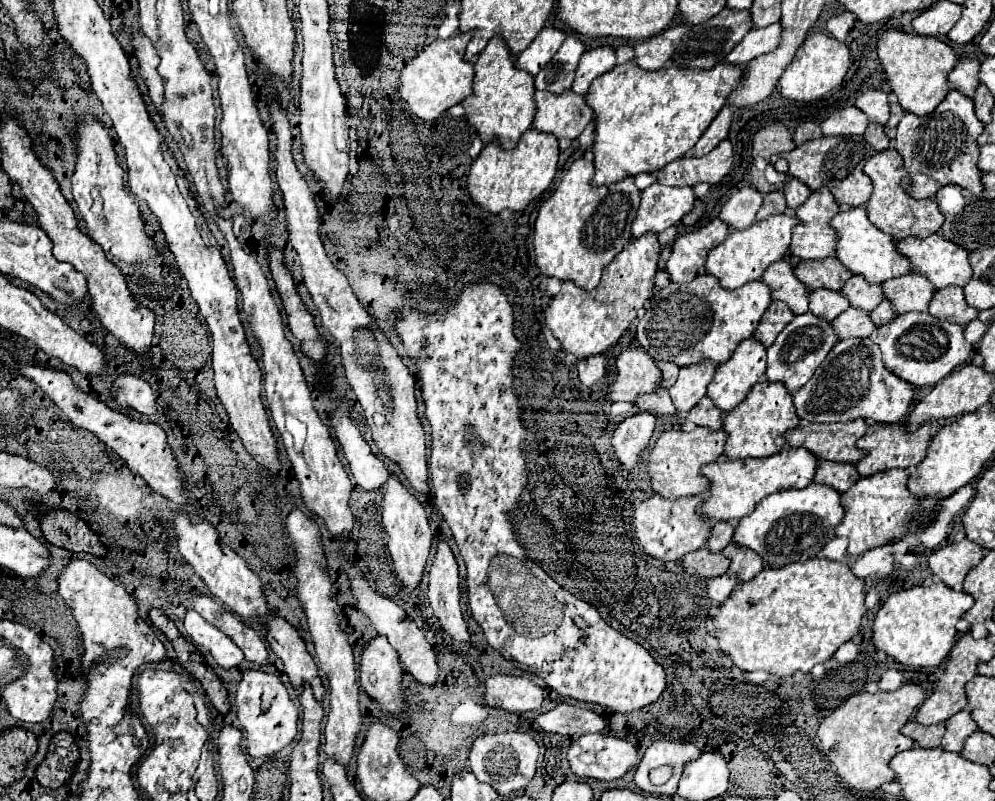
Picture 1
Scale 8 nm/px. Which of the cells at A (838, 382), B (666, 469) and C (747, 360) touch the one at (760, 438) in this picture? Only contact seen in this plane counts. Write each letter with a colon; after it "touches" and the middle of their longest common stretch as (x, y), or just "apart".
A: touches (795, 408)
B: touches (726, 440)
C: touches (746, 396)

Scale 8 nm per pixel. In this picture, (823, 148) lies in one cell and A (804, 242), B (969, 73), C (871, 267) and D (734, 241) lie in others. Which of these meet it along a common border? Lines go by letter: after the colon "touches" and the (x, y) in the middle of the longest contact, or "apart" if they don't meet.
A: touches (831, 192)
B: apart
C: touches (853, 206)
D: apart

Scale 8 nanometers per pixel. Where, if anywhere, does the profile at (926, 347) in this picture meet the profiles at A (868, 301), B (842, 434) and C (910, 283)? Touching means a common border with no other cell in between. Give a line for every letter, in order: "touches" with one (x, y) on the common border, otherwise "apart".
A: apart
B: apart
C: touches (913, 311)

